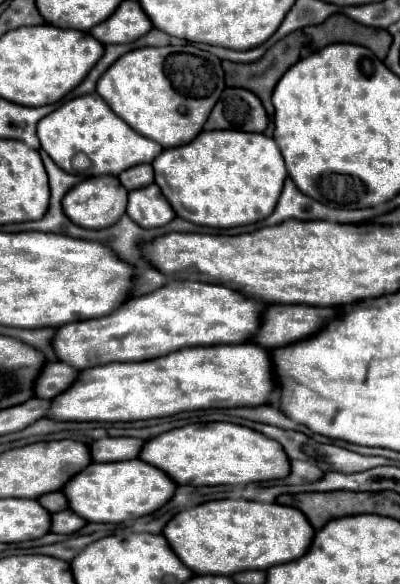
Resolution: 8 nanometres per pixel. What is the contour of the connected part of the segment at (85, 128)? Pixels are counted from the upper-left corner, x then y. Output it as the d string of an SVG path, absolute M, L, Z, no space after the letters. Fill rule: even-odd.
M95 92L67 100L55 112L47 114L47 118L37 124L37 136L41 140L41 148L55 160L57 166L61 166L65 172L89 172L89 176L117 176L127 170L127 166L153 162L153 158L163 150L157 142L131 130ZM89 160L91 166L88 168Z

